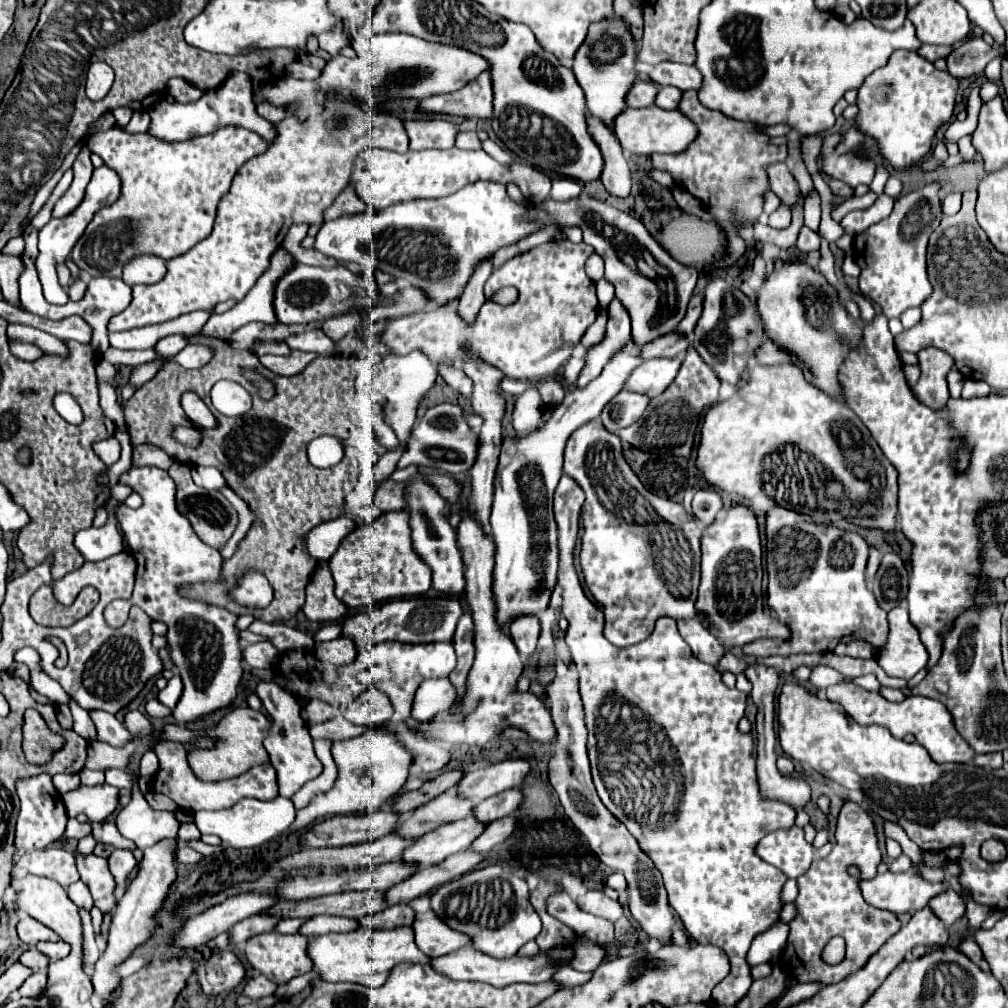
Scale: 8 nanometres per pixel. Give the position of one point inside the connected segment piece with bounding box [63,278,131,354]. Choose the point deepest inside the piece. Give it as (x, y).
(105, 297)

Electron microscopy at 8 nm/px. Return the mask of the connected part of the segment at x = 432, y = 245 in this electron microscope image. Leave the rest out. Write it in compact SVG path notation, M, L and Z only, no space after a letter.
M475 182L443 200L415 200L411 204L395 204L373 216L357 214L357 216L341 216L337 220L325 222L315 238L313 250L333 256L341 262L361 264L363 268L379 268L381 272L395 276L401 282L399 286L415 286L437 306L445 306L461 298L469 278L473 276L475 268L481 262L493 258L493 254L499 248L517 244L519 240L545 228L539 220L523 220L526 214L529 216L529 206L511 200L503 184Z

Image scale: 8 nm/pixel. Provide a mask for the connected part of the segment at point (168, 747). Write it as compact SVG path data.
M159 742L155 746L155 754L159 756L159 770L153 778L153 790L169 796L179 810L187 812L197 812L197 810L223 810L231 808L237 804L241 798L257 798L257 800L271 800L277 796L277 778L275 778L275 768L267 764L259 764L243 772L241 776L227 778L227 780L217 780L217 782L203 782L195 776L191 766L187 764L189 756L189 746L179 744L179 742Z

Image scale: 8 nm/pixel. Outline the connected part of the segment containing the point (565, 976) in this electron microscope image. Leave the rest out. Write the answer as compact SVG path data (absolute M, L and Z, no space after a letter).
M563 968L563 972L559 972L557 976L555 976L555 980L557 982L561 982L563 986L579 986L579 984L585 984L585 982L589 982L591 980L591 972L577 972L577 970L573 970L573 968Z

